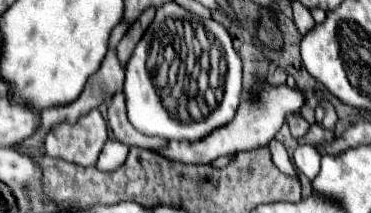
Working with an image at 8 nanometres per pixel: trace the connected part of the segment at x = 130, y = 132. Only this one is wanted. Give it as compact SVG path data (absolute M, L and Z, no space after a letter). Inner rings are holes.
M118 92L112 96L110 104L108 104L108 124L114 132L114 138L120 140L126 146L138 146L138 148L146 148L146 150L158 150L160 146L164 146L164 138L154 138L154 136L146 136L142 132L138 132L128 116L126 116L126 104L124 104L124 94Z

